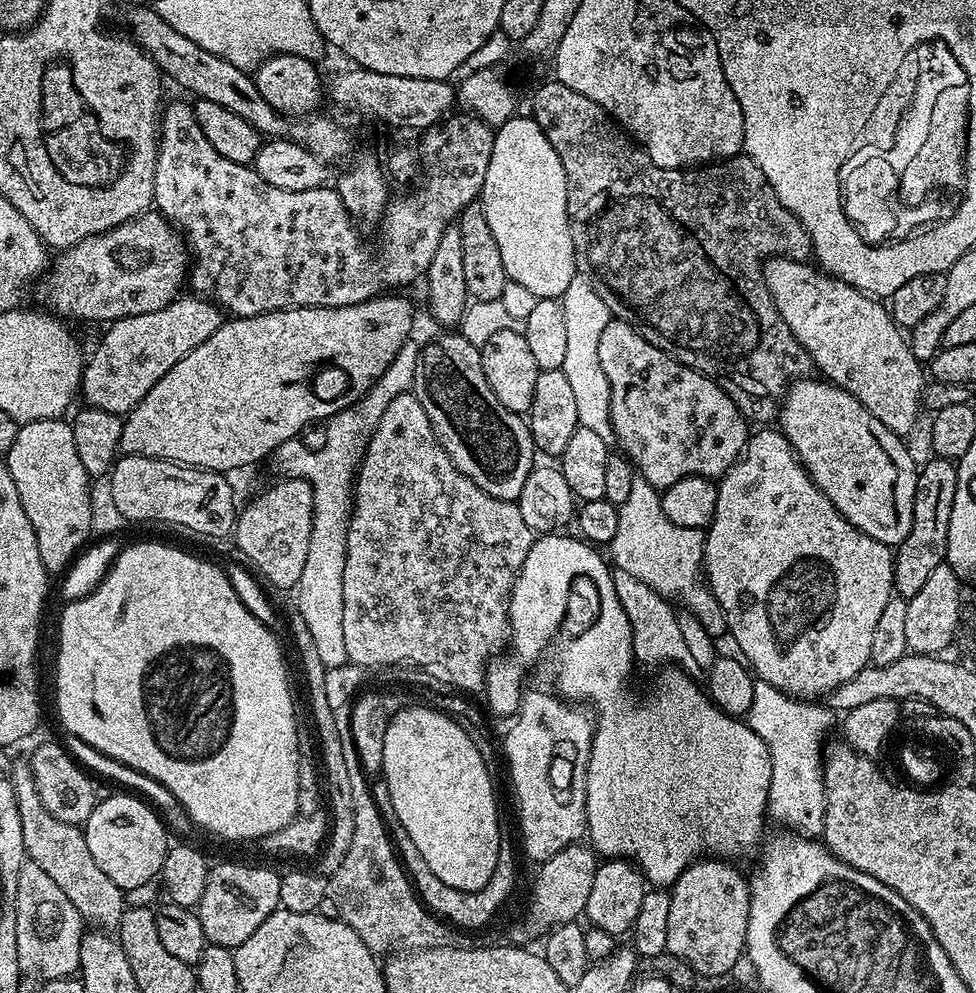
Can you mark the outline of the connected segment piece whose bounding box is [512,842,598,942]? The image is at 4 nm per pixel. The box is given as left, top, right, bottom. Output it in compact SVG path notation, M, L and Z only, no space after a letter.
M581 842L566 846L566 850L558 850L549 860L539 865L540 873L532 884L532 897L528 900L528 913L524 916L524 924L513 930L513 941L520 942L523 936L547 934L560 924L579 921L584 916L586 898L590 898L590 890L594 886L594 874L598 856L587 843Z

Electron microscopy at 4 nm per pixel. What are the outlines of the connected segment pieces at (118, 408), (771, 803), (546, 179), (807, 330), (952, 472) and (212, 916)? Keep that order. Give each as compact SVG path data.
M184 294L162 310L150 314L134 314L111 321L100 345L87 357L84 373L80 375L79 395L90 408L106 410L123 417L150 394L154 382L162 378L190 350L202 346L222 323L222 312L211 300L195 294Z
M762 679L756 680L754 702L746 722L766 742L770 754L770 790L768 791L768 816L785 824L789 833L809 838L824 834L826 790L824 789L824 739L832 727L837 727L838 716L827 703L798 700L782 690L770 686Z
M516 114L495 129L494 150L490 150L490 167L486 169L486 182L482 186L478 202L484 207L486 222L494 233L494 242L498 242L502 266L506 266L508 279L526 286L531 294L542 300L563 297L566 286L570 286L578 274L572 231L568 225L566 170L562 170L562 158L554 154L550 138L546 138L531 115Z
M773 256L765 260L763 269L764 285L766 286L766 290L770 290L770 298L778 310L782 322L786 322L786 326L790 328L790 334L794 334L794 338L798 338L800 345L807 350L808 356L812 360L813 365L818 369L818 372L820 368L819 375L823 379L836 384L842 390L846 390L854 398L858 398L858 402L862 402L862 406L866 406L866 410L870 410L870 414L874 414L874 418L878 418L882 422L882 426L889 428L895 436L908 438L908 435L916 428L916 419L919 418L920 412L922 413L922 397L926 387L926 372L925 369L924 372L920 369L923 368L921 361L914 358L909 341L906 339L900 325L892 319L891 311L885 305L883 308L880 305L883 303L877 297L869 296L867 292L859 292L854 286L847 284L845 280L837 280L819 267L802 260L790 260L787 256Z
M946 457L931 458L916 473L914 490L914 518L910 534L898 545L894 552L892 583L895 595L905 598L918 594L926 583L926 578L934 571L934 566L945 563L948 555L948 531L950 530L950 510L954 510L954 490L958 490L956 464Z
M212 864L200 892L200 905L194 911L202 922L207 943L235 950L280 907L281 873L256 864Z

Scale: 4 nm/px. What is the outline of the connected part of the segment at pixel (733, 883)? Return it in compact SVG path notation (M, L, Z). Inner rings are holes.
M701 858L695 864L691 864L688 869L676 880L675 884L671 885L672 901L670 902L670 914L666 929L666 946L668 951L675 954L678 958L682 958L686 963L696 971L697 977L704 976L724 976L739 960L745 955L746 949L746 926L750 918L750 894L748 893L748 880L743 876L738 869L735 868L735 863L729 862L724 858Z

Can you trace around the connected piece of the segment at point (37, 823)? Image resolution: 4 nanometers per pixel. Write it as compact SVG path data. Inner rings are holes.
M13 763L12 781L14 798L18 800L18 814L22 820L22 842L26 842L29 861L37 863L54 878L59 889L66 892L66 897L77 908L85 925L96 930L119 929L126 907L125 889L114 886L114 882L110 882L110 878L106 878L106 873L98 867L98 862L94 862L83 831L77 825L54 818L54 814L50 814L46 806L42 806L36 777L27 763Z

